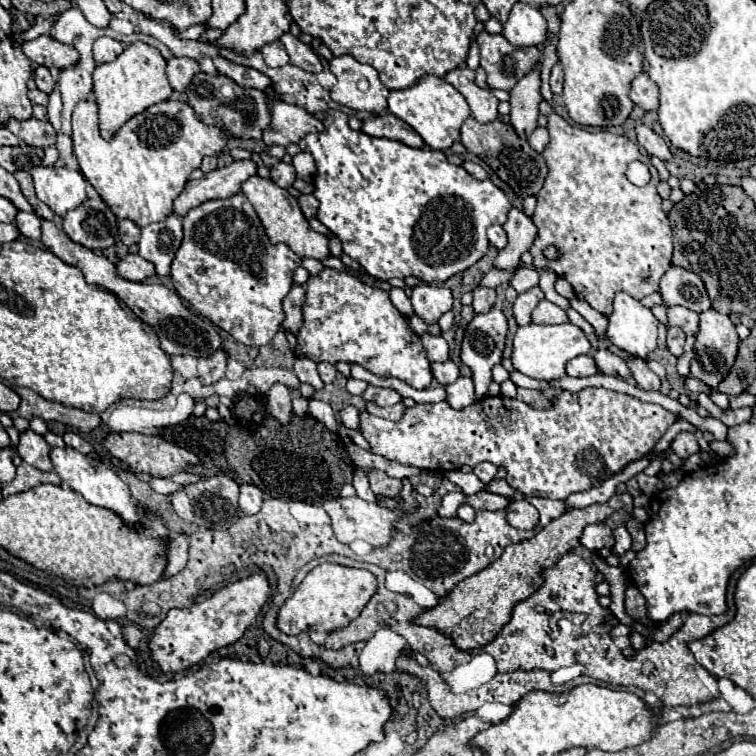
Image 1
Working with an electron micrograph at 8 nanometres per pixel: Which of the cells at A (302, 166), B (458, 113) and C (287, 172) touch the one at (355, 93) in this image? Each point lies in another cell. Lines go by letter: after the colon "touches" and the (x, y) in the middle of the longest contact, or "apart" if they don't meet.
A: apart
B: touches (386, 100)
C: apart

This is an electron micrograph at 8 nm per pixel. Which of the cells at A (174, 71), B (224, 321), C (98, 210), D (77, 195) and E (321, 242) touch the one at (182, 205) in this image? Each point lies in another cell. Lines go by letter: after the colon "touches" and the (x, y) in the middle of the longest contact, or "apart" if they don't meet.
A: apart
B: touches (210, 200)
C: apart
D: apart
E: touches (245, 180)

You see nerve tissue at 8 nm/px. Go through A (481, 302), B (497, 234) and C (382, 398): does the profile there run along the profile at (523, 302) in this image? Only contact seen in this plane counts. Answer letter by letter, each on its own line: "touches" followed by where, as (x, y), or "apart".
A: apart
B: apart
C: apart

